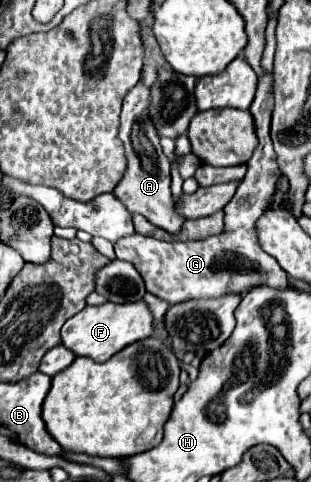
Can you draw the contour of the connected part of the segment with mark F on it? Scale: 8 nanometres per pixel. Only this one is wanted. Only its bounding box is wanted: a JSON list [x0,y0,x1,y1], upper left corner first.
[62,300,154,362]

